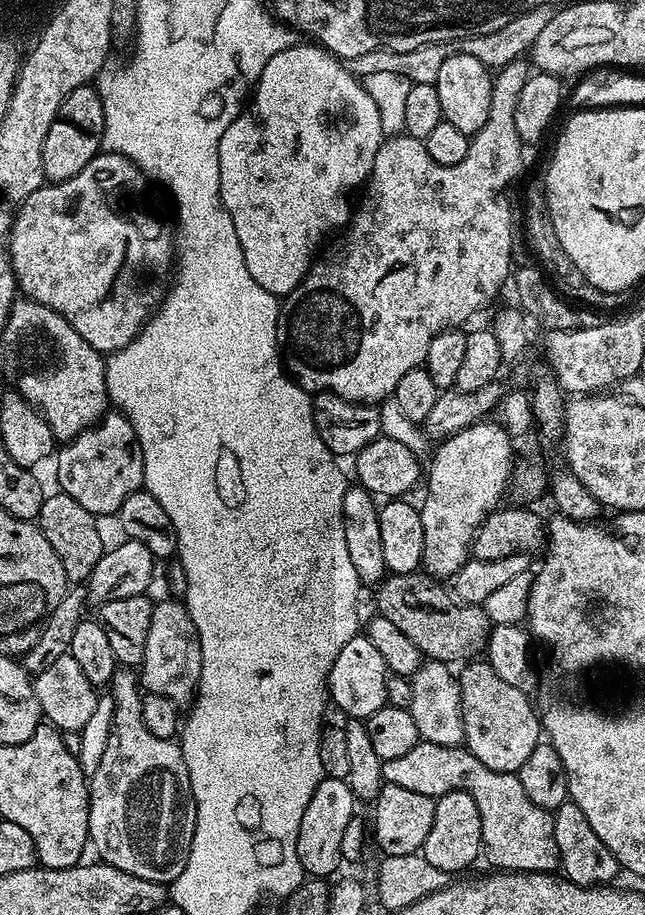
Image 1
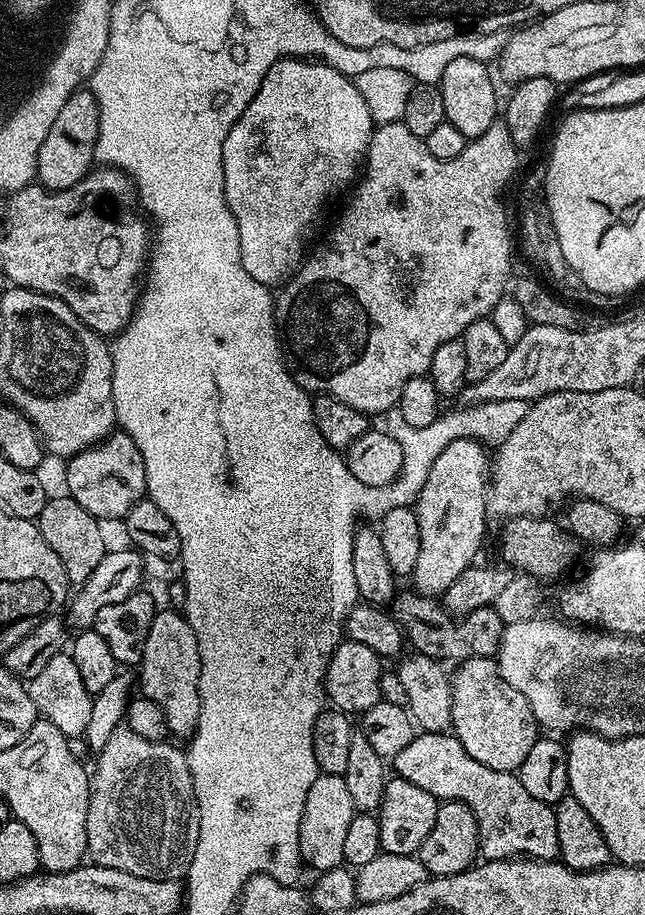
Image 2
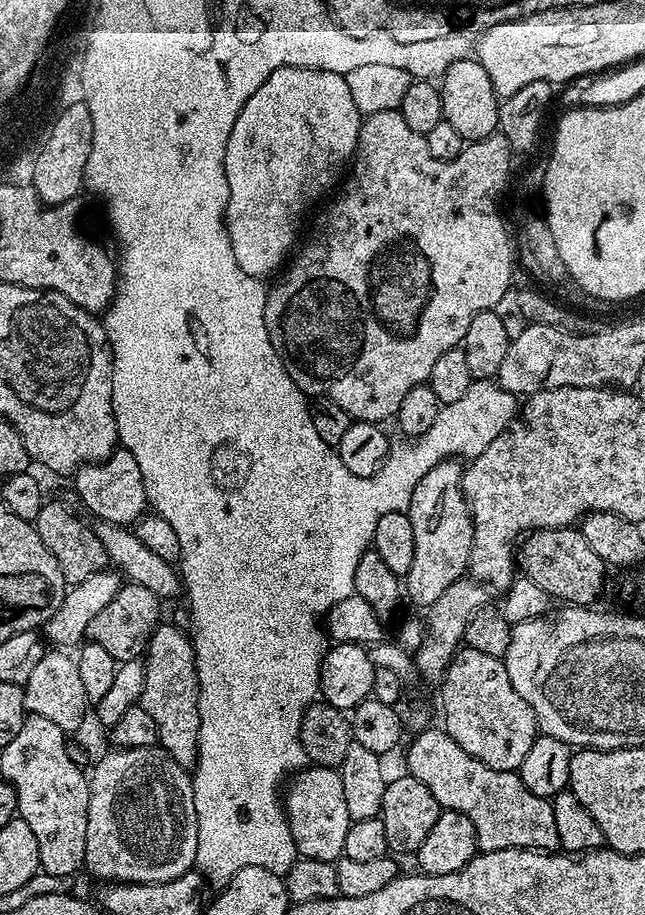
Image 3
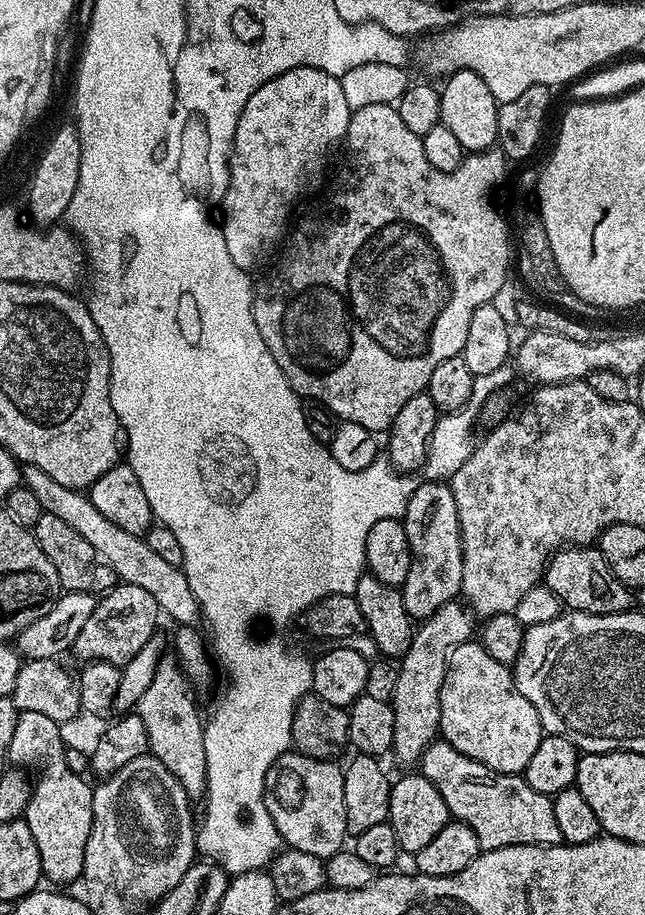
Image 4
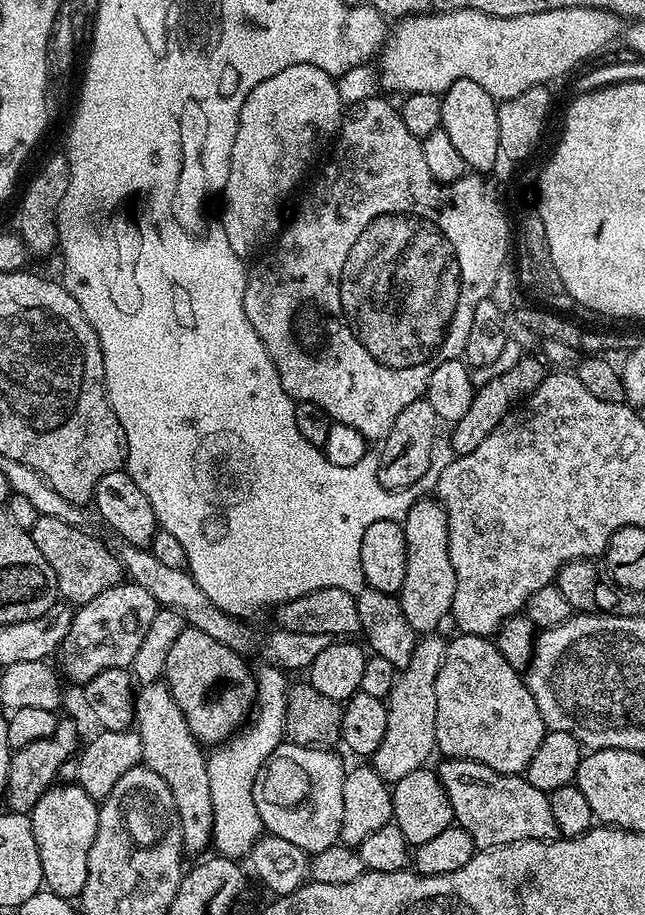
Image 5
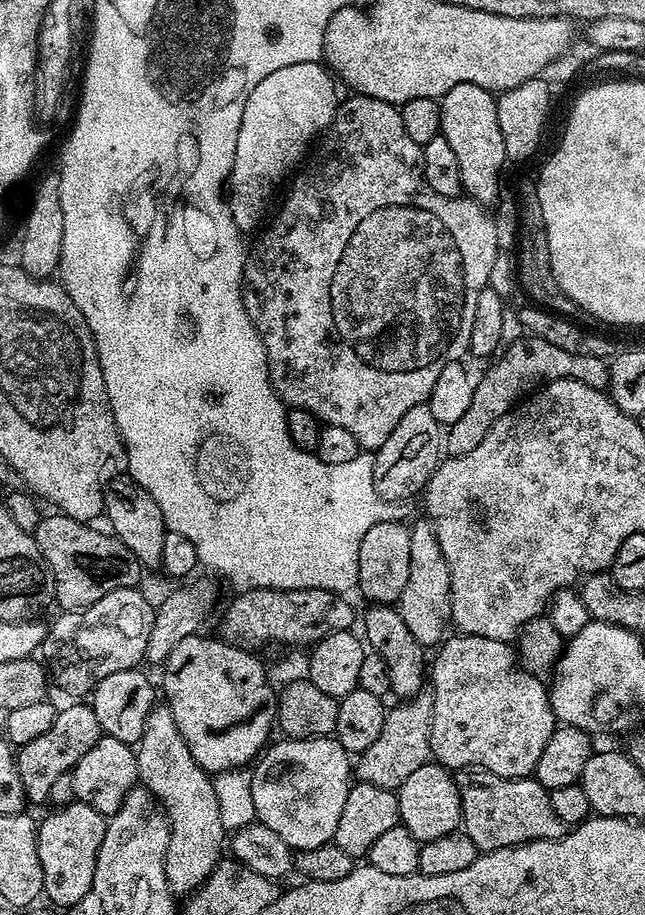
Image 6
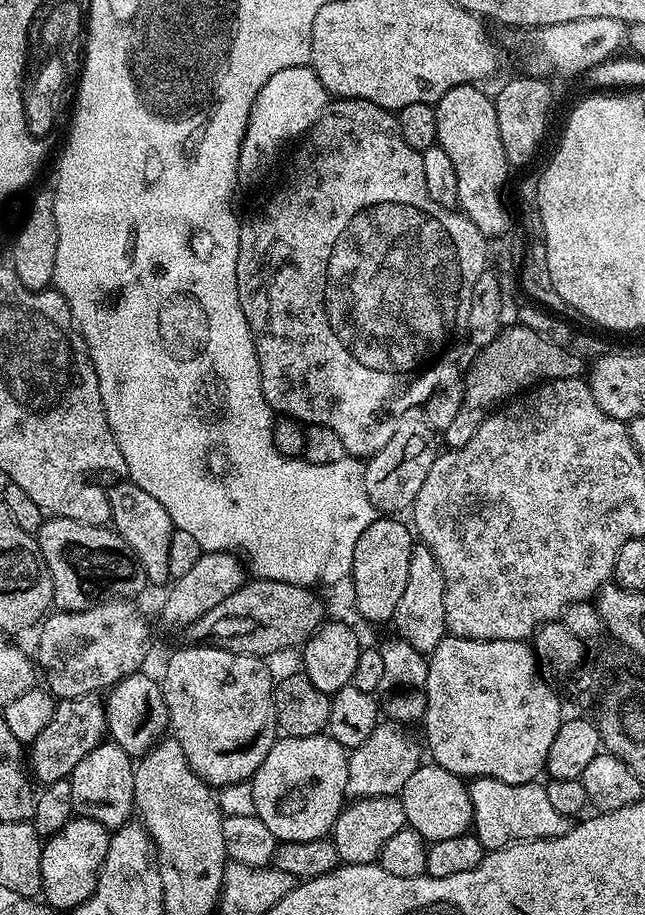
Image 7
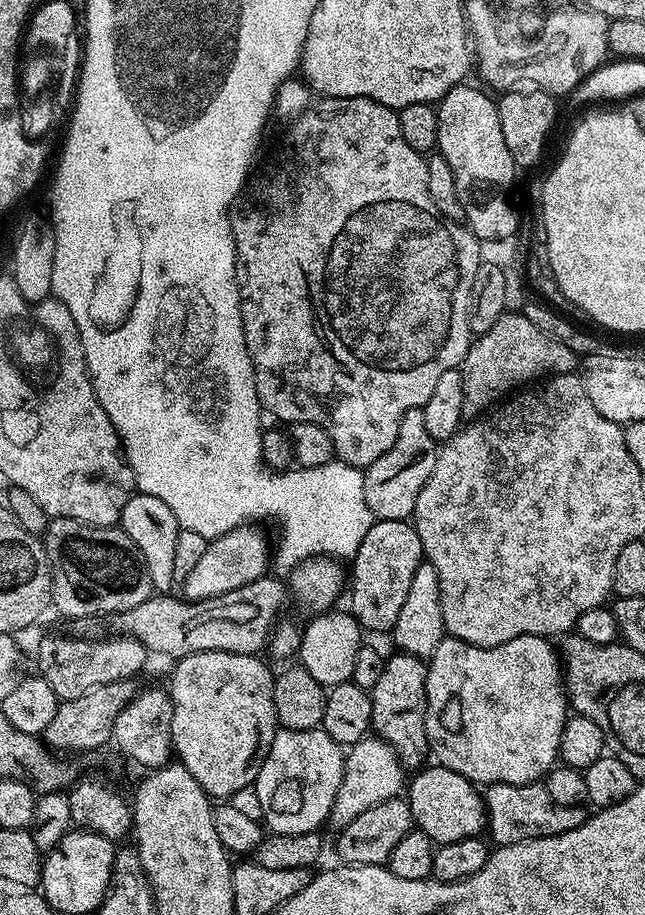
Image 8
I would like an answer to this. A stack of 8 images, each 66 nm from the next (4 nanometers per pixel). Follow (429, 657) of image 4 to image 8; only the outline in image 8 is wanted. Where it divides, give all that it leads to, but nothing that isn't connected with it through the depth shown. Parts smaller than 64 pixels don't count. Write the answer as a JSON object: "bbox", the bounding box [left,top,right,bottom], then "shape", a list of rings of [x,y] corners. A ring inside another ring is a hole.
{"bbox":[330,734,406,830],"shape":[[[369,734],[351,745],[344,757],[342,786],[338,786],[338,798],[334,798],[330,817],[331,827],[334,826],[333,829],[336,830],[345,828],[354,818],[358,818],[358,814],[362,814],[362,810],[370,810],[370,806],[378,806],[378,802],[397,799],[406,788],[404,775],[404,765],[386,741]]]}

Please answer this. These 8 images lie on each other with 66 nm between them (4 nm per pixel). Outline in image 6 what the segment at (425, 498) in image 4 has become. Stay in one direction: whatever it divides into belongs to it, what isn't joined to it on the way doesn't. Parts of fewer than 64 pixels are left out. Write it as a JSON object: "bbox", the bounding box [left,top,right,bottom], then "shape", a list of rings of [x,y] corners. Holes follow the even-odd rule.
{"bbox":[398,518,452,646],"shape":[[[420,518],[416,525],[411,525],[408,533],[410,534],[410,575],[406,578],[406,587],[402,590],[398,607],[402,614],[402,622],[406,622],[410,634],[414,634],[414,638],[418,638],[418,642],[422,645],[436,646],[445,639],[452,618],[450,570],[446,566],[446,558],[442,558],[442,546],[438,546],[438,538],[434,534],[432,523],[427,518]]]}

